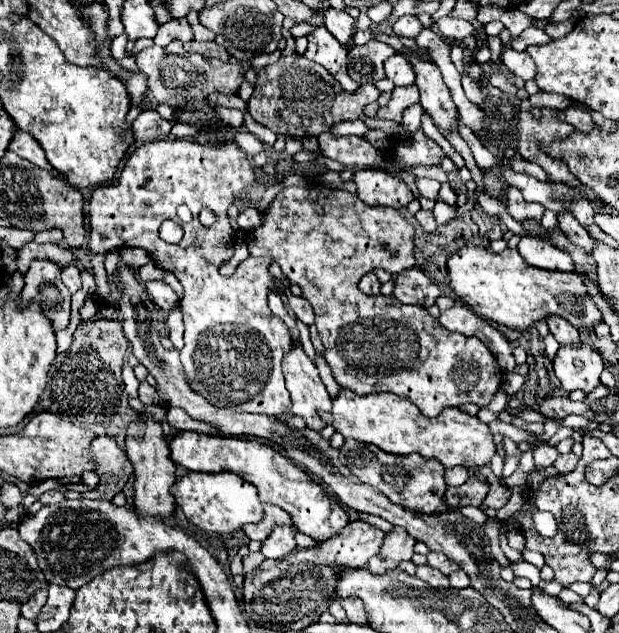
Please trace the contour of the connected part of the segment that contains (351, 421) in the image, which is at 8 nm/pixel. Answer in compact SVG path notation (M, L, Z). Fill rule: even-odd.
M339 388L339 394L333 398L331 420L325 422L345 438L375 444L393 454L417 452L423 458L437 458L447 470L455 466L485 466L495 454L489 426L479 422L477 416L469 416L459 408L445 408L437 418L425 418L409 398L389 392L361 396L353 394L353 390Z

